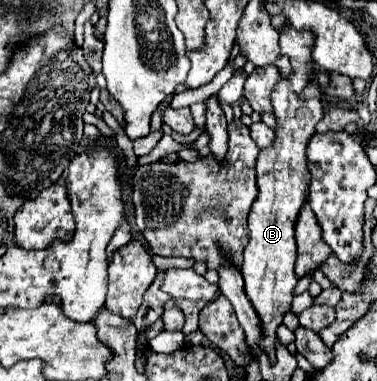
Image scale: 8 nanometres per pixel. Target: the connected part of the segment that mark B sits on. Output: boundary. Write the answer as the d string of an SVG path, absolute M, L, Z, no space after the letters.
M282 28L280 30L280 48L282 54L290 58L292 74L288 78L280 78L274 86L270 100L272 100L272 114L276 118L276 138L270 148L260 150L256 160L256 184L258 196L248 214L248 244L242 252L242 276L244 288L250 304L258 312L262 340L260 350L266 352L270 364L274 364L276 352L276 328L282 324L284 316L290 310L294 298L294 262L296 262L296 240L294 240L294 226L302 206L308 202L308 184L310 174L306 170L306 144L310 136L316 132L316 124L322 120L322 100L316 98L302 98L300 92L314 82L314 60L312 60L312 46L314 34L310 30L296 30L296 28Z

